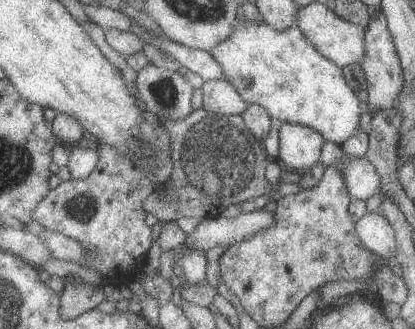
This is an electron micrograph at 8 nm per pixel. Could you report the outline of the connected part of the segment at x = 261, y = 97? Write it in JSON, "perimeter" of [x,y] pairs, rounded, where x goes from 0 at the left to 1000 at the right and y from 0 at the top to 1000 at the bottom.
{"perimeter":[[[571,55],[566,85],[518,146],[508,146],[511,176],[533,201],[537,240],[557,249],[573,286],[598,319],[629,322],[658,362],[677,374],[725,377],[747,386],[793,432],[827,441],[867,383],[870,337],[855,274],[831,249],[822,207],[781,176],[740,128],[730,97],[713,79],[689,91],[663,91],[636,67],[595,67]]]}

